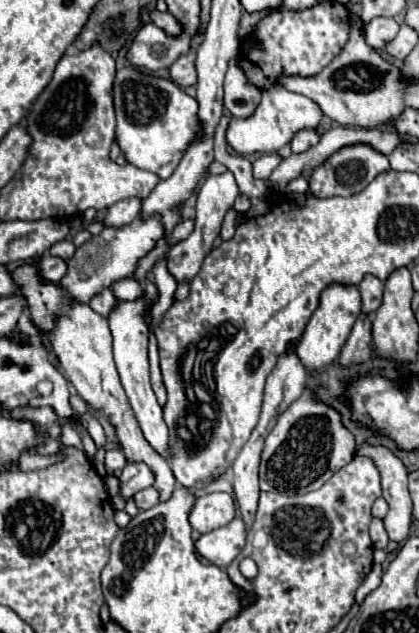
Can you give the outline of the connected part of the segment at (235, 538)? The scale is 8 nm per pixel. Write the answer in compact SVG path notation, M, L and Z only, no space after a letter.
M235 517L229 525L201 535L195 547L209 563L227 567L243 551L245 535L247 535L247 529L243 519Z

